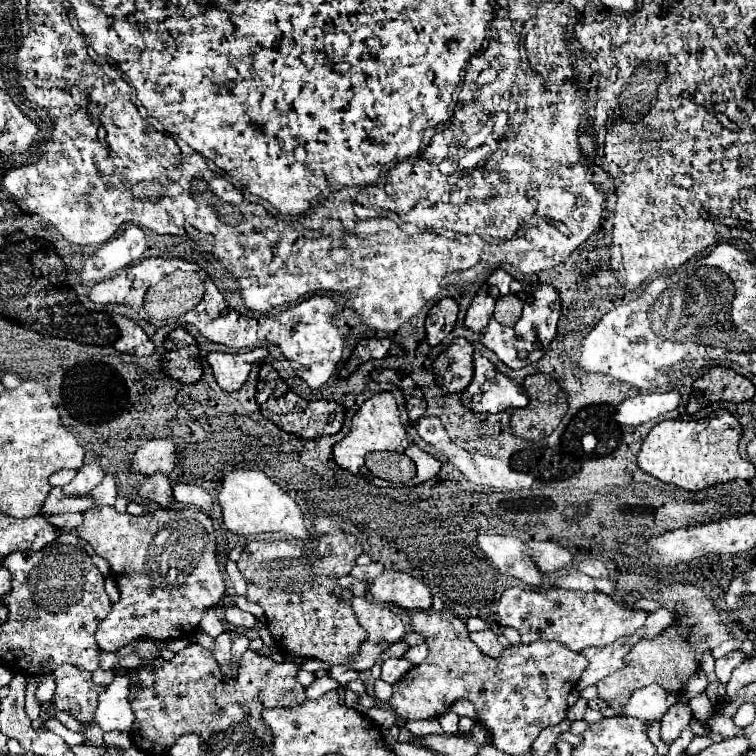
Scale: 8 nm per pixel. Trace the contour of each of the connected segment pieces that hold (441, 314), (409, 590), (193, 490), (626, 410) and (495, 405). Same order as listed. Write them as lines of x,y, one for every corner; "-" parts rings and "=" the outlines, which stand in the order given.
445,297
431,307
425,321
429,345
439,345
453,331
457,313
459,313
459,305
453,297
=
383,571
375,581
371,581
369,591
377,601
391,601
403,609
431,607
429,589
401,571
=
177,483
177,485
173,485
173,501
181,503
181,505
195,505
201,511
209,511
211,505
213,505
211,495
195,483
=
677,391
635,395
635,397
625,399
619,405
615,419
621,425
641,425
641,423
653,421
653,419
677,409
679,403
681,403
681,395
=
475,353
473,365
473,381
461,393
461,401
467,409
499,413
515,407
525,407
529,403
529,397
523,391
523,387
517,381
503,375
501,371
497,371
497,367
481,353

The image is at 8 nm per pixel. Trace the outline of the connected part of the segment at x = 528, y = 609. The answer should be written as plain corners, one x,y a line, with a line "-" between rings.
509,587
497,607
499,623
509,625
519,631
521,643
529,645
533,641
559,641
569,645
573,651
583,651
585,647
605,647
607,643
635,633
643,627
647,611
627,607
617,603
617,599
599,591
567,591
567,589
521,589

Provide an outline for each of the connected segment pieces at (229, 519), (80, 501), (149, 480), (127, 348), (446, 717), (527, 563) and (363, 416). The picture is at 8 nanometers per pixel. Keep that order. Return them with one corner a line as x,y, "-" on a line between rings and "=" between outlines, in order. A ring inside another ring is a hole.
237,467
225,473
221,479
217,499
223,511
223,523
231,533
237,535
285,533
295,539
307,539
309,535
299,505
259,467
=
53,487
51,493
49,493
49,497
43,503
41,513
43,515
69,513
69,511
81,511
83,513
85,509
89,509
93,505
93,501
95,499
91,495
87,495
87,497
67,497
61,487
=
155,473
153,477
139,477
135,489
141,497
147,497
159,503
161,507
171,505
171,485
169,485
169,479
161,473
=
113,315
113,323
119,329
119,339
115,341
115,349
121,353
135,353
135,355
151,355
155,351
153,341
149,335
129,317
=
452,711
438,717
438,721
445,733
455,734
459,731
460,718
=
477,535
479,549
493,561
493,565
511,577
525,581
531,587
543,585
543,575
535,567
535,563
523,555
525,543
517,537
481,537
-
541,579
541,585
537,583
=
385,391
385,393
377,393
371,399
367,399
361,409
355,413
353,417
353,425
351,431
345,439
341,439
339,443
333,445
333,457
335,463
343,463
347,465
347,469
355,475
361,475
365,479
371,479
367,467
365,467
365,455
369,451
399,451
399,453
409,453
409,449
417,447
411,439
411,435
405,431
401,419
399,419
399,409
395,403
395,397

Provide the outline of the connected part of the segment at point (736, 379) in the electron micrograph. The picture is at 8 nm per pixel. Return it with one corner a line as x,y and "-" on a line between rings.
711,367
693,383
687,403
687,413
695,413
715,401
749,401
755,395
755,385
727,367

